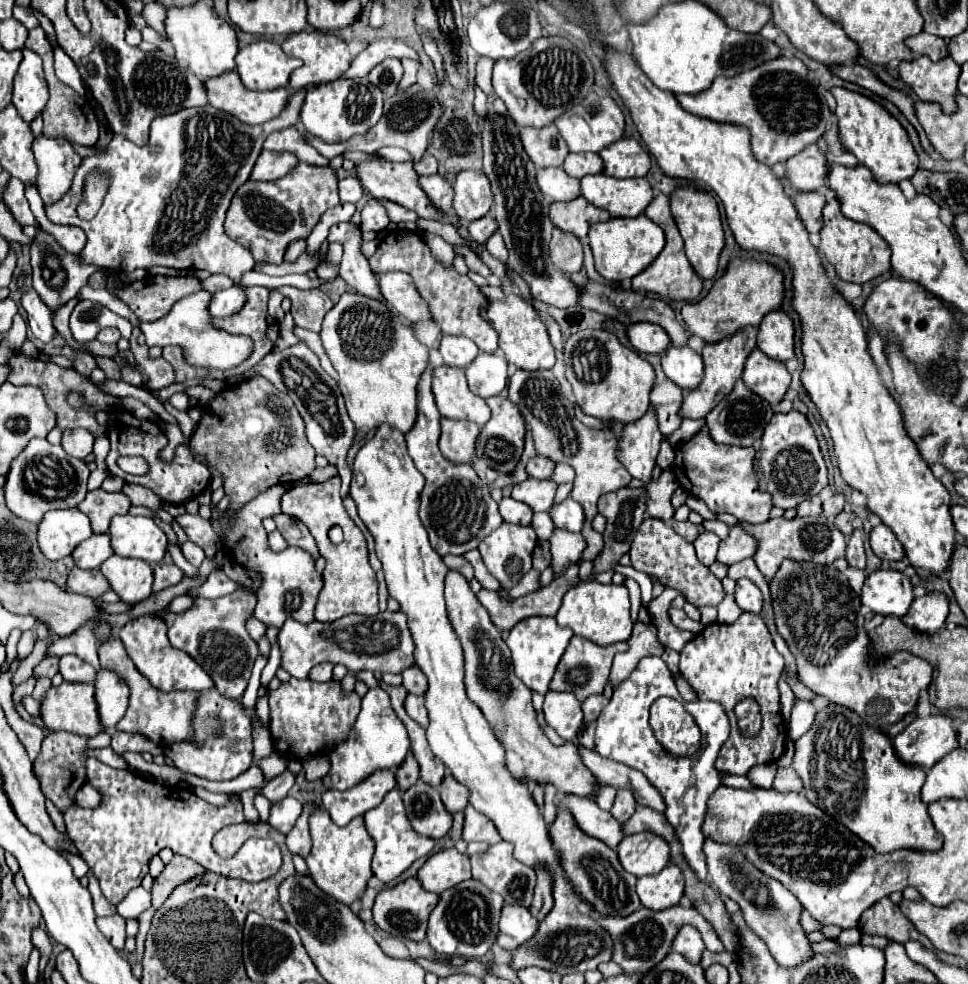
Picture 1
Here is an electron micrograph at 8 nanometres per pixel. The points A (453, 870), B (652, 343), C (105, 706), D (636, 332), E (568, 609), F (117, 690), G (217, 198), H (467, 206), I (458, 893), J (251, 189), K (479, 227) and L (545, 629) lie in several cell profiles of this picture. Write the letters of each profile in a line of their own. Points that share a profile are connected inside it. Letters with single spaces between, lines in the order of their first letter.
A
B D
C F
E
G
H
I
J
K
L

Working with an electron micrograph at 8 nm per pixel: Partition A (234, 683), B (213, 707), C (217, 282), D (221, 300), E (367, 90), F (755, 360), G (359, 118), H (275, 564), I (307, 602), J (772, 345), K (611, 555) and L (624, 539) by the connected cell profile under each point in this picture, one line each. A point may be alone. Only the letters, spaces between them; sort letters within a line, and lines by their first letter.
A
B
C
D
E G
F
H I
J
K L

